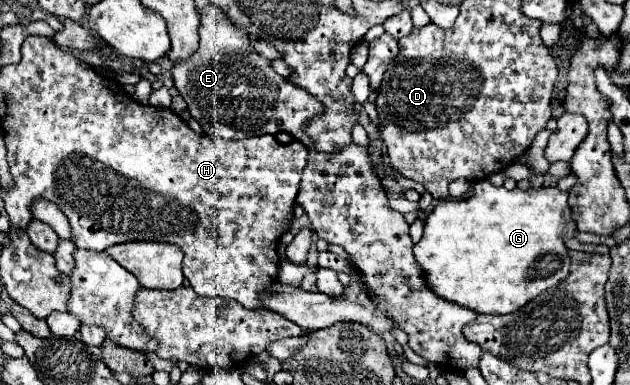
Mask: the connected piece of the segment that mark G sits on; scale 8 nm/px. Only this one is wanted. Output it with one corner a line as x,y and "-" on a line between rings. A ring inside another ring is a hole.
484,180
474,186
470,198
440,202
430,212
424,224
424,236
414,246
414,256
424,270
426,282
438,296
472,308
478,314
508,314
568,278
570,256
564,240
574,238
576,232
568,192
556,186
506,190
504,186
496,188
490,180

